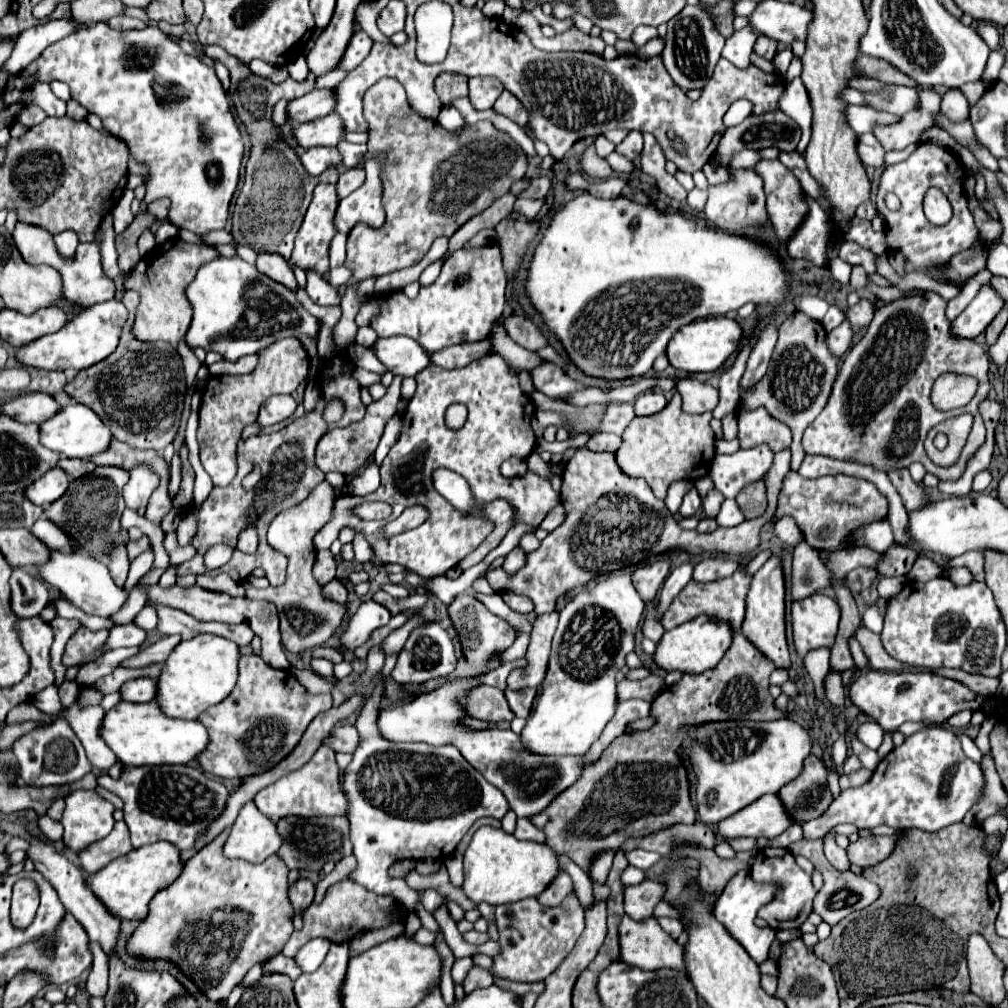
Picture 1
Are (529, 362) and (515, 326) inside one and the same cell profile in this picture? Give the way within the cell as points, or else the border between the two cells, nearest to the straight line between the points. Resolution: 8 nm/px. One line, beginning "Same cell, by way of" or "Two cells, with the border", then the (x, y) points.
Two cells, with the border (502, 322), (505, 332), (514, 343), (528, 351), (536, 352)

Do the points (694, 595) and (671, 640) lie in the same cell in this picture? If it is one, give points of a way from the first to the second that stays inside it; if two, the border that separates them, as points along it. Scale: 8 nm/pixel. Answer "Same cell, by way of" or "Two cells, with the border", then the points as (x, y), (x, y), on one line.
Two cells, with the border (665, 631), (675, 629), (684, 623), (692, 622), (692, 619), (705, 616), (705, 618), (727, 623), (733, 632)

